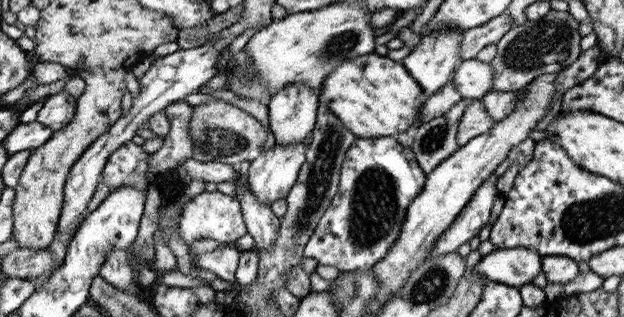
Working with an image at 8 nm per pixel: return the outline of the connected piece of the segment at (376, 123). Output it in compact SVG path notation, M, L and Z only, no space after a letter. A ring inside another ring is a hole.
M373 51L340 64L324 81L322 103L358 138L395 137L421 125L420 110L427 97L401 62Z

